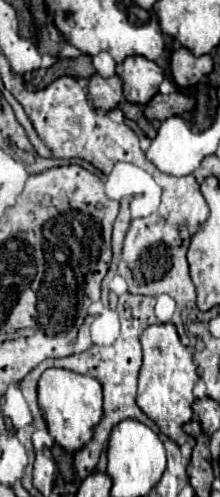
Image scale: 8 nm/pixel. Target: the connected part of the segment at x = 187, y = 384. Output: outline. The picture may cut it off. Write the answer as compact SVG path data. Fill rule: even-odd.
M174 324L148 326L142 332L140 342L144 350L144 364L140 370L136 404L150 420L154 420L160 432L164 432L178 446L182 446L184 442L188 442L182 424L186 424L192 418L192 402L194 402L192 390L198 380L196 364L192 360L192 350L188 346L182 346Z

